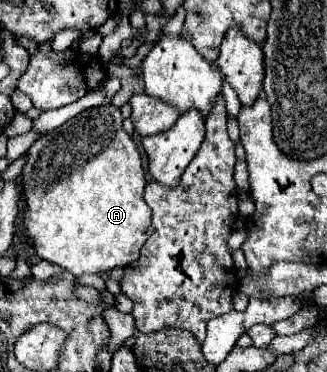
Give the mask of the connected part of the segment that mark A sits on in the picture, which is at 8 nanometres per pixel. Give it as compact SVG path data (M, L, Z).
M114 104L84 110L36 140L30 148L28 162L22 168L22 178L26 198L24 234L32 240L32 246L42 260L58 264L74 276L128 266L138 258L142 244L152 234L152 210L144 202L146 174L142 156L132 136L122 128L122 114Z

